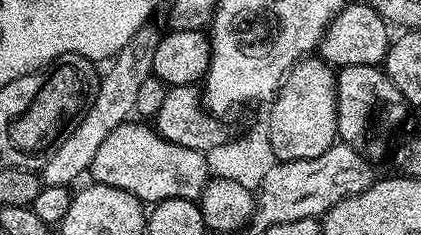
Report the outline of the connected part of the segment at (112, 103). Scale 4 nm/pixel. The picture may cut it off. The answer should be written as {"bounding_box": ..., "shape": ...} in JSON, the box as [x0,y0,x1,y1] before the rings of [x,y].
{"bounding_box":[41,26,161,187],"shape":[[[142,26],[133,36],[133,40],[110,59],[108,66],[111,67],[99,79],[99,91],[91,111],[87,113],[77,132],[73,132],[73,136],[69,136],[69,140],[65,140],[65,144],[61,144],[61,148],[57,148],[46,166],[42,167],[41,178],[46,185],[70,187],[71,182],[77,181],[82,174],[86,175],[91,169],[93,156],[97,156],[97,148],[101,148],[105,138],[136,113],[137,92],[140,91],[141,84],[152,77],[153,52],[161,37],[160,31],[155,31],[153,26]]]}

